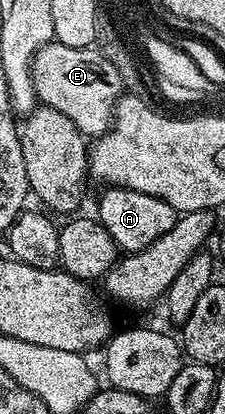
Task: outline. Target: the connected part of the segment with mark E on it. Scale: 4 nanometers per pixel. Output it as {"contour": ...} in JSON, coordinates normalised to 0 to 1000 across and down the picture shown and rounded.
{"contour":[[[249,94],[222,99],[147,135],[147,198],[169,246],[182,254],[218,254],[244,268],[298,278],[298,287],[316,287],[347,316],[396,336],[427,336],[484,314],[489,302],[502,300],[520,246],[547,225],[529,171],[453,133],[436,116],[298,114],[267,109]]]}

